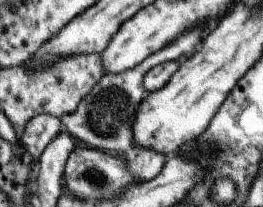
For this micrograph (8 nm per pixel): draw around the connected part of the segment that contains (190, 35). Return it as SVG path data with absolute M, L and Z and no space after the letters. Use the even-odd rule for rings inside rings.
M196 24L183 32L177 39L162 47L158 52L142 59L132 68L114 74L105 72L71 113L58 117L62 123L62 129L67 131L76 144L102 152L113 153L116 156L127 157L135 147L131 133L132 119L137 105L140 104L143 96L147 93L142 86L142 77L149 71L149 68L163 62L183 61L183 59L191 56L205 32L206 29L203 24Z

